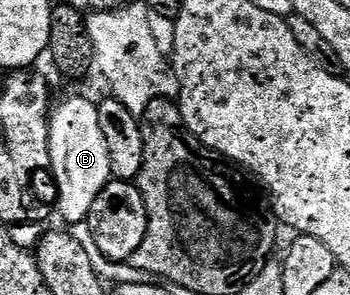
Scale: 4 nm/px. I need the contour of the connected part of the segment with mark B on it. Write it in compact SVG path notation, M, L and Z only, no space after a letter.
M67 98L51 111L49 128L49 165L59 189L57 214L67 224L86 222L94 201L113 178L109 144L101 128L98 105L87 98Z

